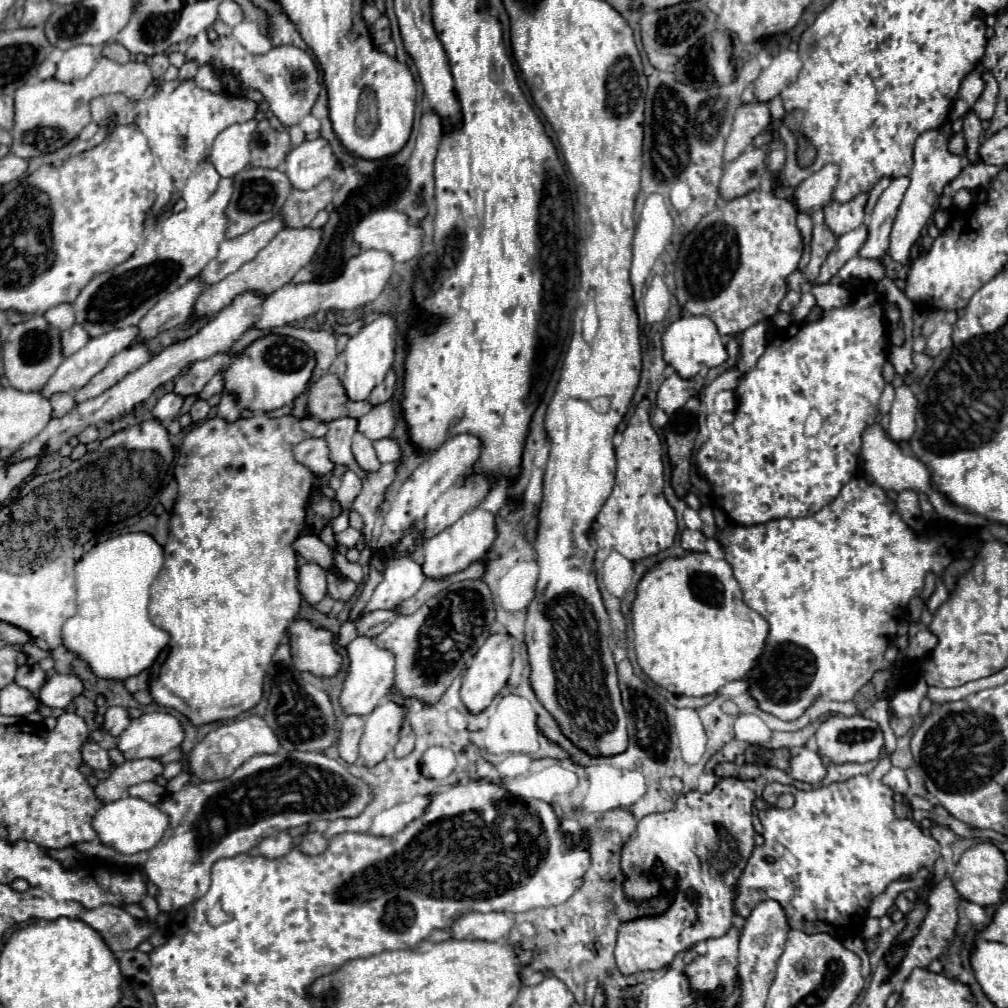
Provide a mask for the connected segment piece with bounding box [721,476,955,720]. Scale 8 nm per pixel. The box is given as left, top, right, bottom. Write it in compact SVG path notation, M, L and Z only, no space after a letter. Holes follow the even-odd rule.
M853 478L849 480L843 490L839 492L839 496L827 504L825 508L821 508L817 514L807 516L807 518L779 518L779 520L769 520L765 524L753 524L753 526L727 526L725 530L721 530L721 544L725 550L725 560L731 564L733 574L737 578L737 582L741 584L743 590L743 602L753 608L755 612L759 612L767 622L769 622L769 636L765 642L765 650L763 656L755 668L755 676L749 676L749 682L753 680L753 698L759 702L759 708L781 718L781 720L795 720L799 718L805 708L811 706L811 702L817 696L829 698L829 700L837 700L837 702L847 702L853 700L853 696L861 690L863 684L867 684L871 680L871 676L863 676L863 672L877 672L883 666L887 666L887 660L883 658L890 640L895 636L897 630L898 619L897 610L905 608L909 604L911 598L917 598L923 592L923 584L925 584L925 576L927 572L933 572L937 576L943 576L945 568L951 564L951 560L955 560L955 554L951 554L951 550L939 542L933 540L931 536L919 534L915 532L911 526L905 524L905 520L899 516L895 502L891 498L887 498L887 494L877 486L877 484L869 484L865 478ZM855 672L859 672L859 676L863 676L863 680L851 680L851 676L855 676Z

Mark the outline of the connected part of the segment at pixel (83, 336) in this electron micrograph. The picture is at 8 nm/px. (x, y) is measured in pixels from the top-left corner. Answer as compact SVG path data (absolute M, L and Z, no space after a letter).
M75 324L73 328L69 328L69 330L65 330L65 332L61 334L63 354L65 354L65 356L75 354L79 348L83 348L83 346L87 344L87 340L89 340L87 332L83 332L83 328L79 328L79 324Z

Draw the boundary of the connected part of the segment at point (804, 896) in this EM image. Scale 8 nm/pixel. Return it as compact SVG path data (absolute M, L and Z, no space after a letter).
M857 776L847 782L835 782L813 790L791 788L795 806L789 810L761 810L759 820L763 824L763 846L755 846L739 882L735 912L743 918L749 916L755 904L763 900L777 900L787 914L791 928L813 932L837 934L841 940L845 934L859 934L859 928L845 928L845 914L865 916L871 900L879 896L889 882L901 876L913 876L921 868L933 868L941 856L941 846L935 838L921 832L911 818L897 818L893 814L893 790L881 782L871 782L867 776Z

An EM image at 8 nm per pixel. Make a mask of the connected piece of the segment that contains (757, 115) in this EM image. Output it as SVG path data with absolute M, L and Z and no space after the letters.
M747 102L741 104L735 112L731 134L725 144L725 162L737 158L747 146L751 146L753 138L765 132L765 128L771 124L769 116L769 104L767 102Z

